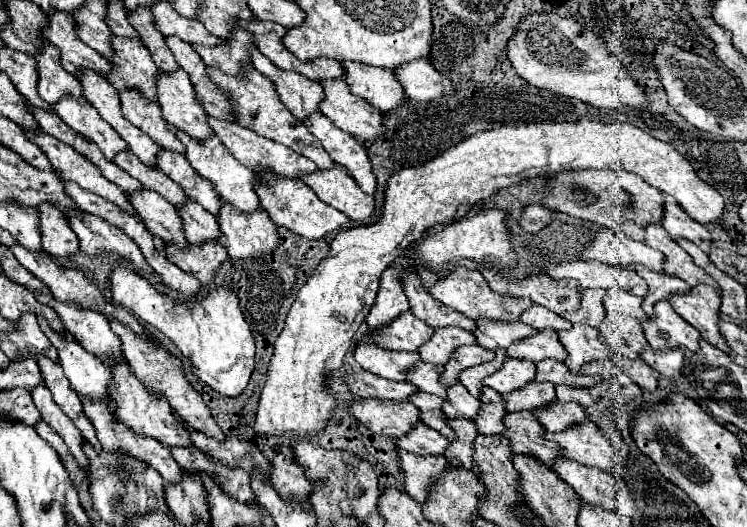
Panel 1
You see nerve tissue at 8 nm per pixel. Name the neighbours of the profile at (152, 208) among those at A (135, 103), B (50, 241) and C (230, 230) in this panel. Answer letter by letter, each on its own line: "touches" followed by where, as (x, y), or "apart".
A: apart
B: apart
C: apart

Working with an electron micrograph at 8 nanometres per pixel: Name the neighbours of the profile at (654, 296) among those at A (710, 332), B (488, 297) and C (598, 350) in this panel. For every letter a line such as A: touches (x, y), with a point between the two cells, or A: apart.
A: touches (679, 294)
B: apart
C: apart

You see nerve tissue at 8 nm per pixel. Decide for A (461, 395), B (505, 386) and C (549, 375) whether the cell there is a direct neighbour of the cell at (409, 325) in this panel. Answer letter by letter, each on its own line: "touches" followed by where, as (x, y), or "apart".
A: apart
B: apart
C: apart

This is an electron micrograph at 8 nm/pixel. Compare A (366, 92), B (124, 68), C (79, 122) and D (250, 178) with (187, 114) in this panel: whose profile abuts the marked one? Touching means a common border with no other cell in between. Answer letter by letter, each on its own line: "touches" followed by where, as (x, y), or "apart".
A: apart
B: touches (155, 85)
C: apart
D: touches (189, 134)

